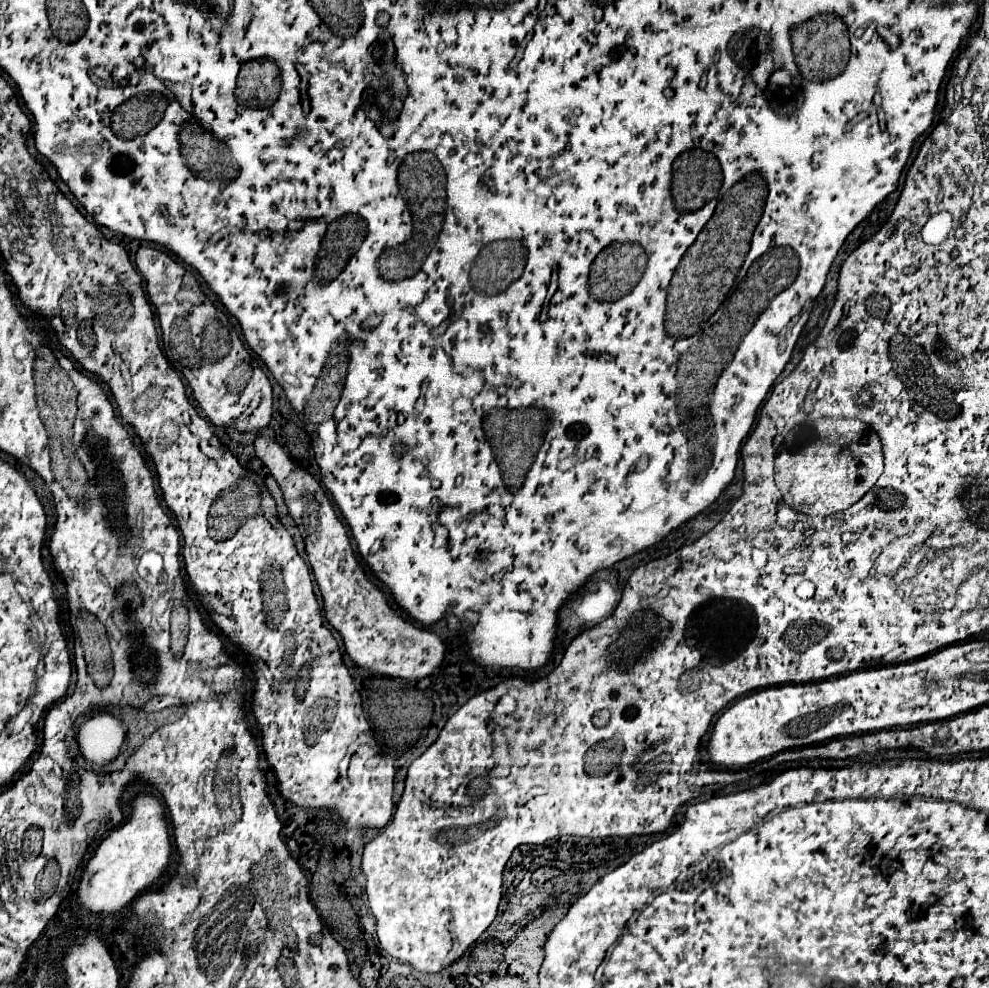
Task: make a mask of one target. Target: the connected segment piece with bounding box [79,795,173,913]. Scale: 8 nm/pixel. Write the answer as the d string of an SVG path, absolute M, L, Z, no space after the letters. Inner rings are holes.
M151 795L137 797L133 801L131 819L117 831L111 831L107 839L99 843L93 859L87 863L79 885L81 907L93 913L121 913L137 895L151 889L161 879L161 873L171 861L171 853L173 847L167 835L163 805ZM85 873L93 873L89 877L89 885L85 885Z

